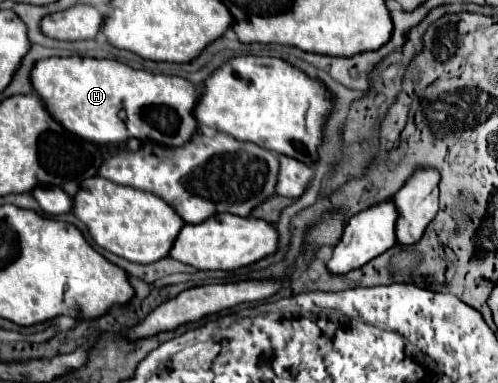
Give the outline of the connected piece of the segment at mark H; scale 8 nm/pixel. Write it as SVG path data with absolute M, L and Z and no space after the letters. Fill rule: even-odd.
M46 58L36 62L32 70L32 84L38 96L46 102L46 108L58 118L58 122L66 124L70 132L86 138L88 142L98 144L122 144L130 138L138 140L154 140L164 146L182 146L188 142L198 128L194 118L194 106L200 98L198 88L180 76L152 74L146 70L134 70L122 62L108 58Z

